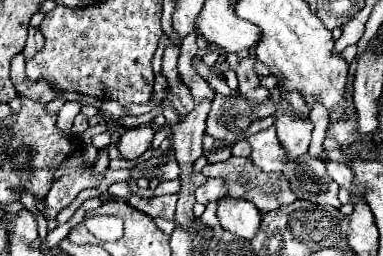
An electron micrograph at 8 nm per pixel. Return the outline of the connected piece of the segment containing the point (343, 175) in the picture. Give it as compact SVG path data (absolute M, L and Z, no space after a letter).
M326 160L324 162L326 164L326 170L328 170L328 174L340 184L340 186L346 186L350 192L354 192L354 194L362 194L362 190L358 188L358 186L354 186L352 184L352 178L354 178L354 174L352 174L352 170L346 166L346 164L340 164L340 162L332 162L332 160Z

